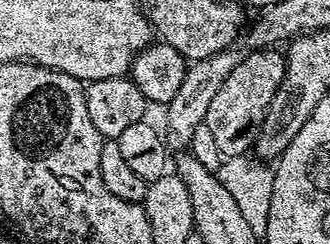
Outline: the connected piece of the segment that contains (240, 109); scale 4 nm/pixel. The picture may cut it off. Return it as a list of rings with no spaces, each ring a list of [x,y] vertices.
[[[271,47],[246,54],[240,63],[236,63],[236,67],[232,67],[232,75],[224,79],[220,91],[216,91],[216,96],[212,98],[205,123],[212,131],[223,158],[249,154],[249,149],[257,142],[264,115],[284,79],[286,58],[278,52],[277,48]]]

